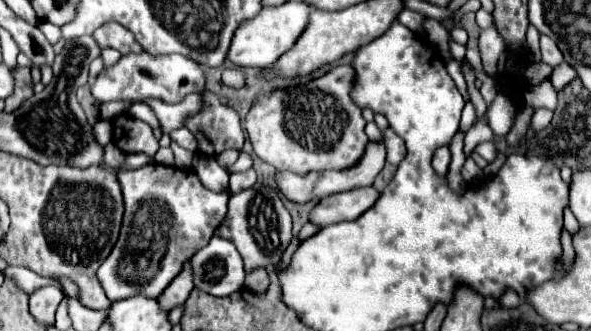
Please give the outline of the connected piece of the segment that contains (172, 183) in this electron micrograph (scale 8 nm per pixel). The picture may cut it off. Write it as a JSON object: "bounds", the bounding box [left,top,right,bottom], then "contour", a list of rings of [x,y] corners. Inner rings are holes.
{"bounds":[97,163,229,301],"contour":[[[159,163],[121,171],[119,183],[125,201],[123,225],[111,255],[97,271],[99,283],[109,301],[121,301],[139,293],[159,297],[181,271],[183,261],[213,237],[215,227],[227,213],[229,193],[213,193],[203,187],[191,169],[175,169]]]}

